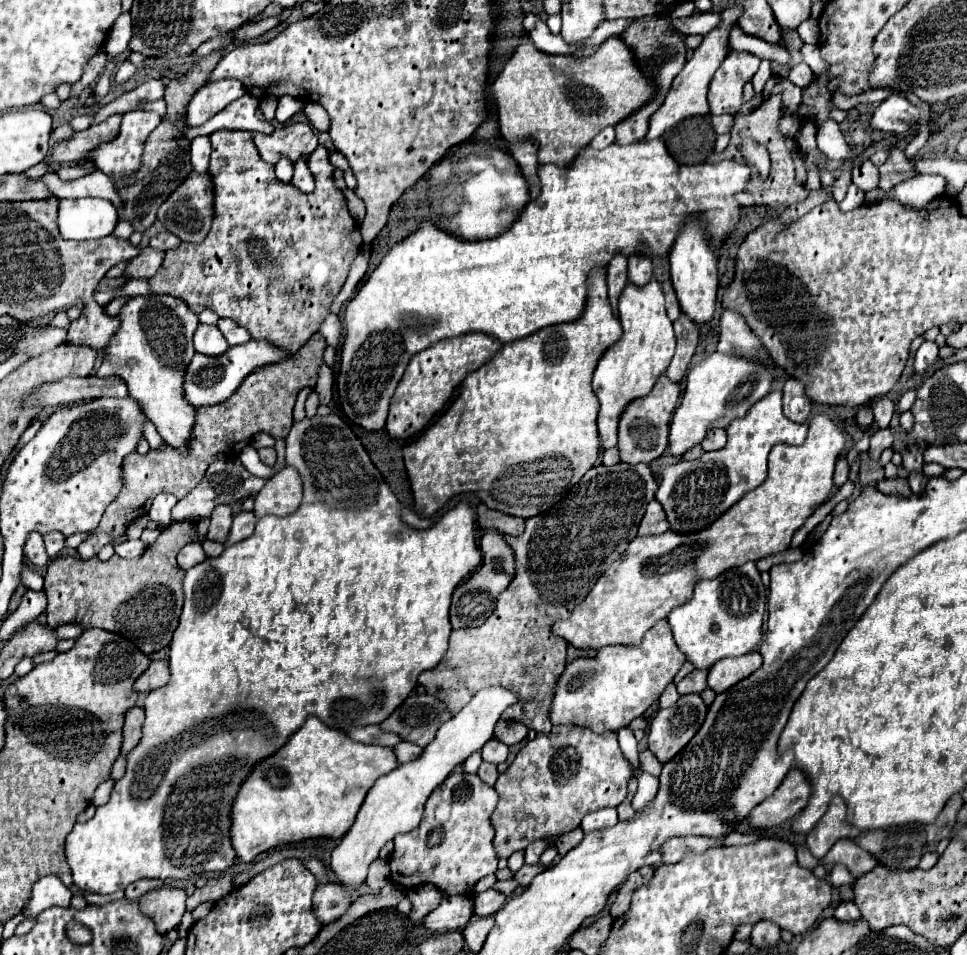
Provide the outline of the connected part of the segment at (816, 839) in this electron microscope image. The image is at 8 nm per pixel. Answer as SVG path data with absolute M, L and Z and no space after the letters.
M840 796L832 798L832 804L828 812L824 814L824 820L816 826L816 832L812 836L806 836L806 846L814 856L826 856L826 852L840 840L848 838L852 834L852 828L844 824L844 800Z

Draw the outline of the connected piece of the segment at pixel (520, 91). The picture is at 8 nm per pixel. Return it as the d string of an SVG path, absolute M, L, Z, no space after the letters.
M524 36L490 92L492 102L496 98L494 106L502 138L508 144L536 140L540 144L540 164L564 166L572 164L576 152L586 148L600 130L616 126L648 104L656 94L656 82L640 72L634 56L620 38L608 38L596 54L576 60L572 56L544 54Z

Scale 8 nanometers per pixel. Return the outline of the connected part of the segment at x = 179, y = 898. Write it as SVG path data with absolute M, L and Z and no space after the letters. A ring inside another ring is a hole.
M158 888L140 896L140 910L154 920L156 930L166 936L172 928L176 928L186 912L186 892L178 888Z

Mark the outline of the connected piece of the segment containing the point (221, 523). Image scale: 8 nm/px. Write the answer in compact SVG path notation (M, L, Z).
M220 504L220 506L214 510L214 514L212 514L212 524L210 524L210 534L208 534L208 538L224 544L224 542L228 540L230 526L232 526L232 510L230 510L230 506Z

